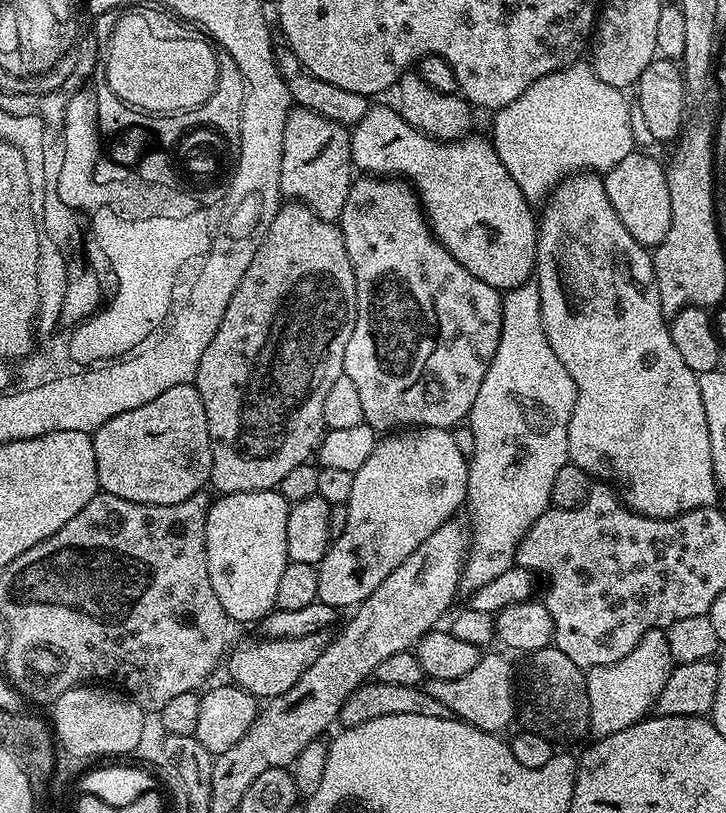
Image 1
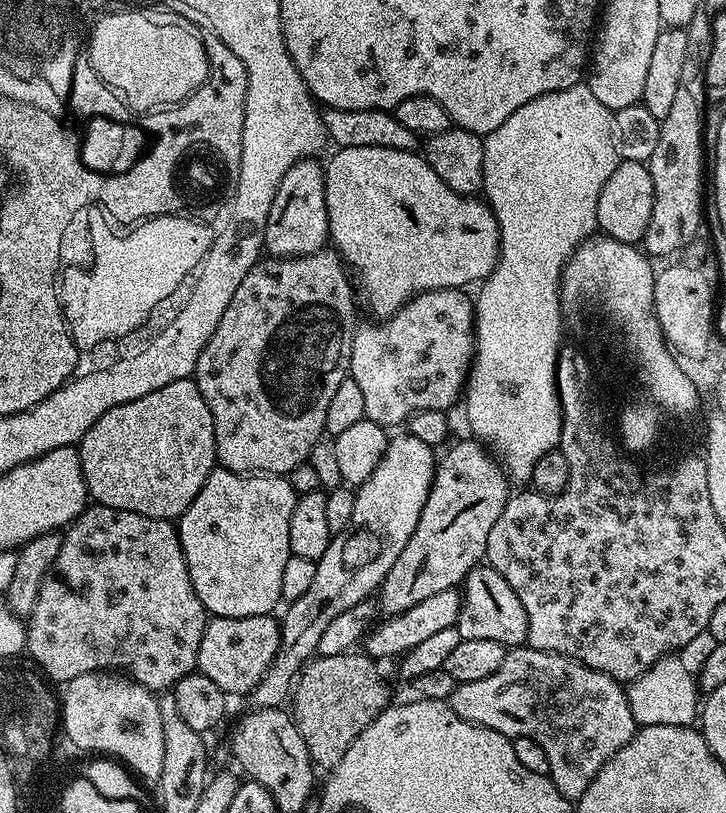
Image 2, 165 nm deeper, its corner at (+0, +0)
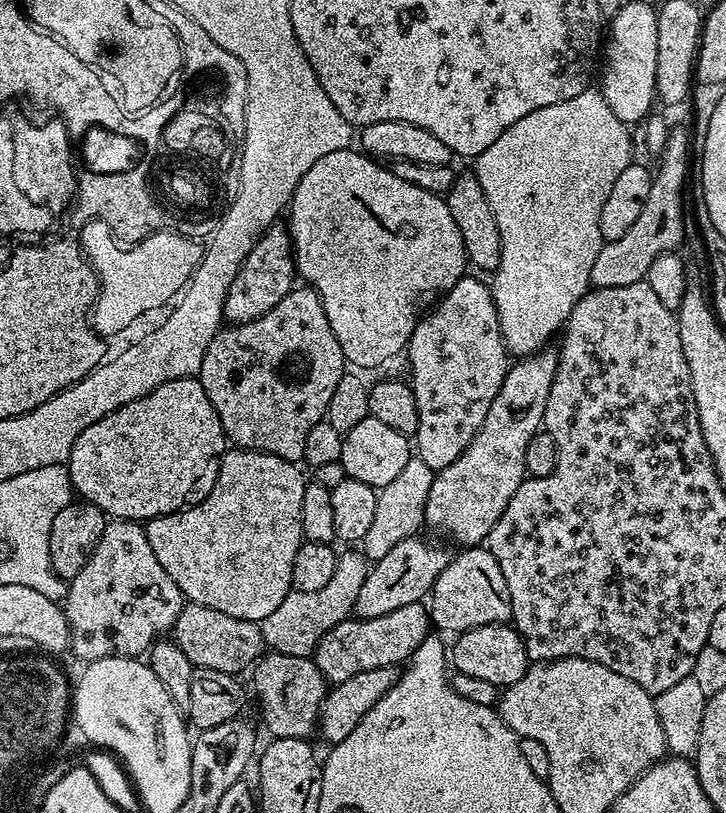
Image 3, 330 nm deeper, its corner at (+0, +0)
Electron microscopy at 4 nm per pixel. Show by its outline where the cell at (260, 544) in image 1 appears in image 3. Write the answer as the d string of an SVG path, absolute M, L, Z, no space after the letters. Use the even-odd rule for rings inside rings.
M233 447L225 451L220 457L220 469L218 478L210 490L210 494L200 504L193 504L184 508L181 512L171 512L169 516L159 516L153 520L147 521L146 531L150 550L154 550L154 558L162 564L162 570L174 578L178 590L182 590L185 601L193 604L201 604L210 610L222 610L222 614L230 614L234 618L243 620L254 620L261 622L268 615L272 614L278 606L282 605L282 600L293 591L292 571L294 570L294 554L298 554L298 546L304 540L304 531L302 530L302 494L306 477L299 472L297 465L290 460L283 460L269 452L249 452L246 448Z

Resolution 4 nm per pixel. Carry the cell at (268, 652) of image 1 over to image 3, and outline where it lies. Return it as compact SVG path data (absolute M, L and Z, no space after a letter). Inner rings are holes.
M191 602L185 603L178 614L174 639L182 654L186 654L196 668L218 670L231 676L244 671L247 673L266 652L263 630L257 621L234 618L230 614L222 614L222 610L210 610Z

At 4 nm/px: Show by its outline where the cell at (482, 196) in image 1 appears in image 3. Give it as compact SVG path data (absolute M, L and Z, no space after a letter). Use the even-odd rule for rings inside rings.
M351 147L333 148L330 154L317 156L314 163L309 164L306 171L300 173L298 186L292 189L290 197L290 204L292 203L290 235L299 279L307 282L320 295L320 301L326 310L326 318L330 322L330 328L334 330L334 338L338 338L338 346L342 346L345 361L353 369L364 370L360 368L376 368L379 364L394 359L399 352L401 355L407 349L408 339L416 328L417 320L466 275L469 262L462 234L454 222L454 214L450 214L447 199L443 195L424 190L422 186L414 186L414 182L402 182L402 178L398 178L398 174L391 167L377 162L363 151L352 151Z

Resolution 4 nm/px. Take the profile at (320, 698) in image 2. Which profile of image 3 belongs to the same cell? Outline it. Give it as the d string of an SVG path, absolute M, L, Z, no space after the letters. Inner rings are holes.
M269 651L260 657L251 669L252 688L256 691L256 700L260 703L260 716L264 719L264 728L272 738L298 738L303 740L317 731L320 722L320 707L326 695L326 681L318 670L315 659L307 656L285 656L278 651Z

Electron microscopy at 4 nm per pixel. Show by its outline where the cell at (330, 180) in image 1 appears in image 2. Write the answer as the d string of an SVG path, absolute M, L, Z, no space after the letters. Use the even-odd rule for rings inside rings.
M301 158L282 174L274 202L268 204L266 226L262 230L262 248L269 257L309 256L325 251L329 243L326 214L324 164L316 158Z

